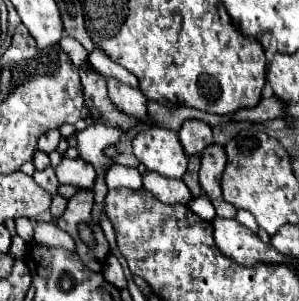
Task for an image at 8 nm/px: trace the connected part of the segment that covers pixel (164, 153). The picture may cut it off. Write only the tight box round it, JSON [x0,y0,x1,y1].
[134,127,188,179]

